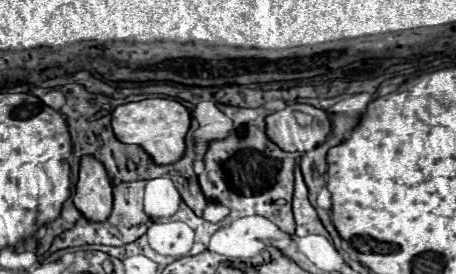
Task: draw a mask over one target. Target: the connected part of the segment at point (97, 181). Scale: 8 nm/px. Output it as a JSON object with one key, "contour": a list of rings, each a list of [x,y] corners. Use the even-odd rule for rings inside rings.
{"contour":[[[82,156],[74,206],[92,222],[104,222],[112,210],[112,184],[102,162]]]}

